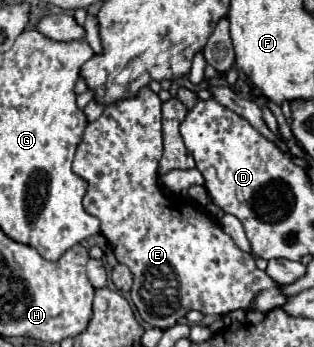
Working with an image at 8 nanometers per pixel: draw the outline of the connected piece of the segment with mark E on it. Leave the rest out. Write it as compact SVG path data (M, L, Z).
M144 86L134 98L112 102L104 108L98 120L88 122L72 162L72 170L88 182L88 192L84 196L86 212L100 220L100 230L112 244L116 260L126 264L134 274L132 302L138 308L138 314L150 326L166 330L190 310L210 316L224 316L230 310L246 310L246 306L254 302L254 294L258 294L258 302L254 302L254 310L258 312L282 306L282 302L286 302L286 294L278 294L280 284L256 268L254 256L250 252L242 252L222 230L218 220L214 220L204 208L190 204L190 200L172 198L162 190L158 180L160 156L156 156L162 154L160 108L162 100L148 86Z

